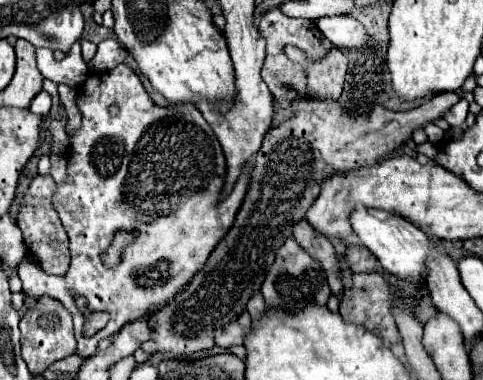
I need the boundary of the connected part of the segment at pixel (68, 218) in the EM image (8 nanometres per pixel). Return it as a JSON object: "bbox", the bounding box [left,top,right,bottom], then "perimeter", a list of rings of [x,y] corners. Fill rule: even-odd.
{"bbox":[18,63,250,357],"perimeter":[[[124,63],[116,65],[110,71],[90,71],[86,81],[76,89],[76,107],[82,115],[82,127],[70,133],[68,177],[66,181],[58,183],[52,197],[52,207],[60,215],[60,221],[70,239],[70,271],[66,273],[66,277],[46,274],[28,253],[18,265],[18,275],[22,279],[22,291],[28,297],[38,299],[42,295],[48,295],[52,299],[58,299],[70,311],[78,341],[76,355],[88,357],[96,353],[100,339],[114,335],[128,321],[144,317],[152,305],[168,303],[204,267],[204,261],[208,261],[212,249],[218,245],[236,217],[236,209],[244,199],[244,189],[248,189],[250,169],[244,169],[230,197],[218,203],[226,163],[220,163],[220,145],[202,113],[190,103],[176,107],[158,107],[146,93],[138,75]],[[112,105],[118,107],[118,115],[108,113]],[[120,229],[136,233],[136,239],[122,249],[118,267],[108,269],[102,263],[102,255],[112,245],[114,233]],[[74,295],[86,297],[90,311],[110,313],[108,325],[90,339],[82,335],[84,315],[76,307]]]}

